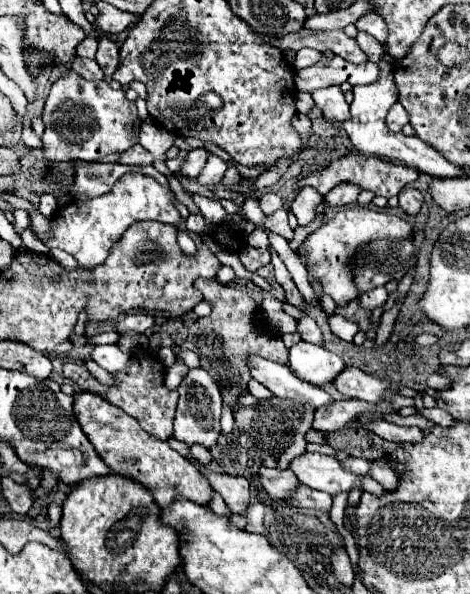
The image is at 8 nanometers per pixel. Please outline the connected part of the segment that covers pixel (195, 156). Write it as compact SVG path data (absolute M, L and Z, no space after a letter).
M197 148L197 150L191 150L181 166L181 174L183 176L189 176L189 178L197 178L199 172L203 170L205 162L207 162L207 156L209 152L205 148Z

